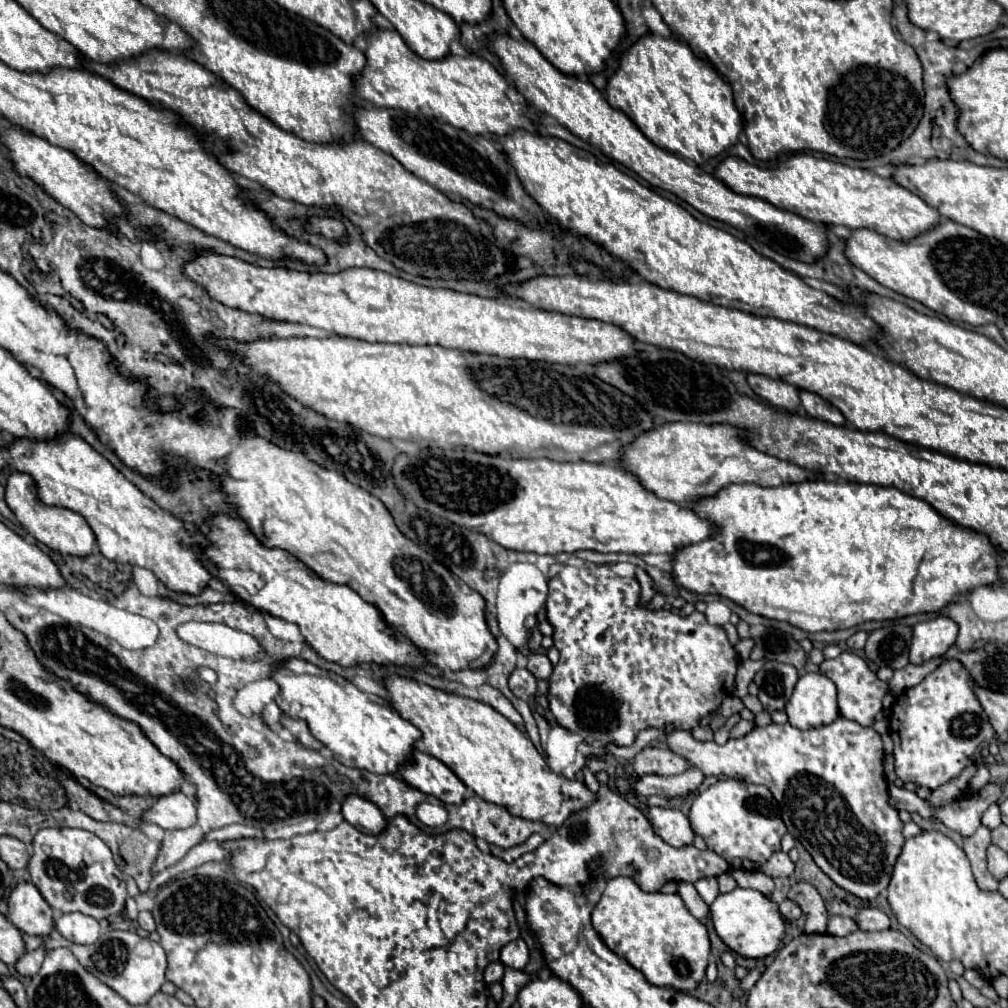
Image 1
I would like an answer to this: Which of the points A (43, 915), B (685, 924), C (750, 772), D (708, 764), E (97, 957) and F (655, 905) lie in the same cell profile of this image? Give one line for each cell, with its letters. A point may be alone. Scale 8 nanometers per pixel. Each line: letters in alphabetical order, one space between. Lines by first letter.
A
B F
C D
E

